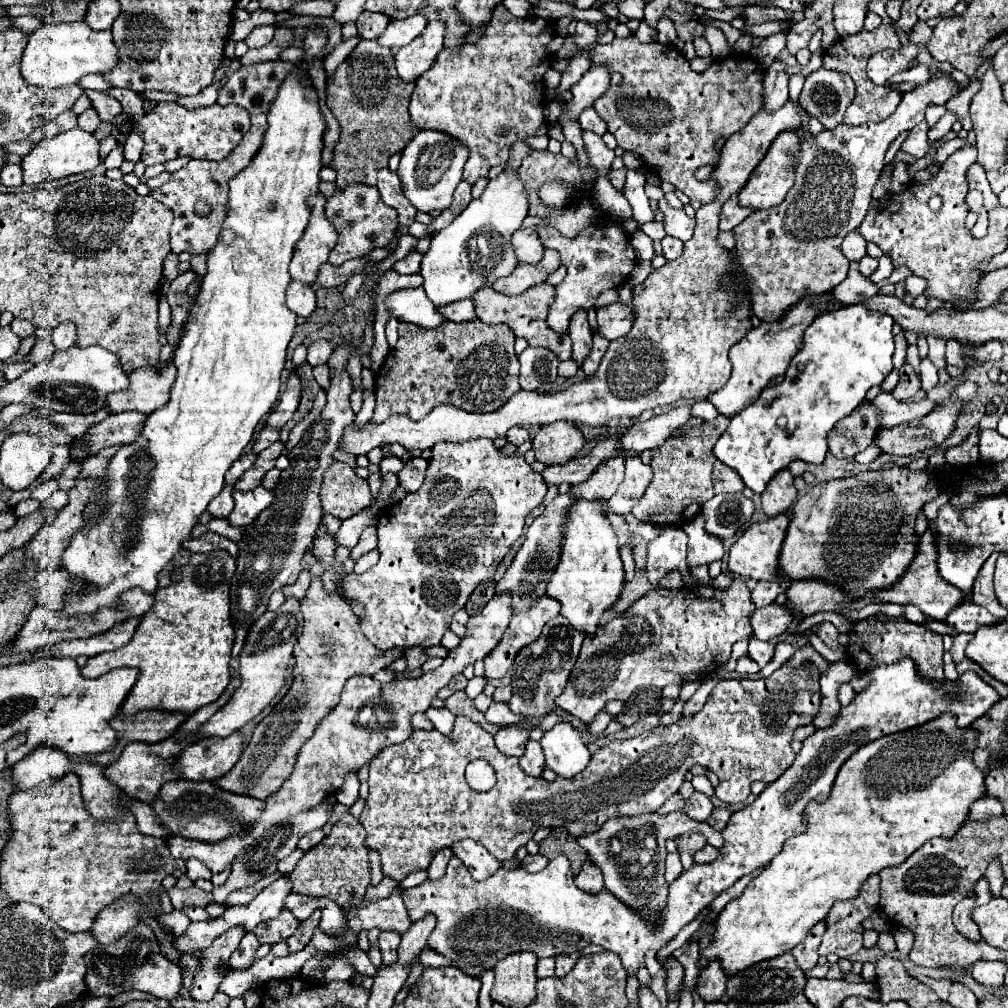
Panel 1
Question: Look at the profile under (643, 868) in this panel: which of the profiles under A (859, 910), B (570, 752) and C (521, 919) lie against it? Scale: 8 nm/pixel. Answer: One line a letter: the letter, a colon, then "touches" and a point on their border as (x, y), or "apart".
A: apart
B: apart
C: touches (637, 910)

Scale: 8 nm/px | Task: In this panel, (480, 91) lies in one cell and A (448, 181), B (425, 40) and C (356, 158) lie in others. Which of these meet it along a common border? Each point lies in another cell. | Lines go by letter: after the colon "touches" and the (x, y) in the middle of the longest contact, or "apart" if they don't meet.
A: touches (455, 140)
B: touches (430, 66)
C: touches (408, 108)

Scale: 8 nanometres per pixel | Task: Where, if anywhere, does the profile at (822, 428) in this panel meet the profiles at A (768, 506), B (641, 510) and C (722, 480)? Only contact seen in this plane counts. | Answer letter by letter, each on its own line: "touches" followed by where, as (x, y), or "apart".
A: touches (771, 478)
B: touches (718, 438)
C: touches (732, 469)

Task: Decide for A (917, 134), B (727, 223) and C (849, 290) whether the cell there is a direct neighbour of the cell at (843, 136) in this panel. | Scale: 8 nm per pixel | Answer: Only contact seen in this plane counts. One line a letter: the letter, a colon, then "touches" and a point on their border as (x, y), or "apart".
A: touches (917, 125)
B: touches (743, 221)
C: touches (844, 278)

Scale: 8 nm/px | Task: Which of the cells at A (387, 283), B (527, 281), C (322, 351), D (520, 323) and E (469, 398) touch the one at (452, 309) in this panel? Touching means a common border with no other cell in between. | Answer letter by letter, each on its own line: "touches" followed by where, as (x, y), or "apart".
A: apart
B: apart
C: apart
D: touches (475, 308)
E: touches (461, 321)

